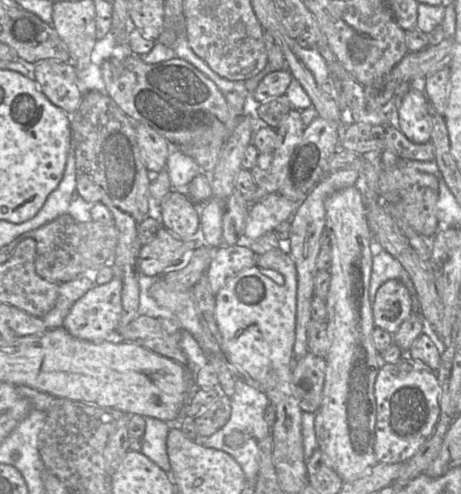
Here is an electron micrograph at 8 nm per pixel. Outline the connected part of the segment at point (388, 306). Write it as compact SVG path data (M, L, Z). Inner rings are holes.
M391 279L378 288L372 311L375 326L394 334L413 313L413 301L402 282Z

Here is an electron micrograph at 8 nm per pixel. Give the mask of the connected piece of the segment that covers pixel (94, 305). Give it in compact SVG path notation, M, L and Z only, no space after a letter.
M114 276L107 284L95 285L74 303L62 327L73 337L90 342L123 342L117 332L123 310L122 290L123 281L119 276Z

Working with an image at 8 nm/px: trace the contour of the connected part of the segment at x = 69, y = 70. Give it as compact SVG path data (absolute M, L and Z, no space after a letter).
M44 63L35 66L35 82L39 90L55 106L68 115L78 109L84 94L77 85L77 71L69 63Z

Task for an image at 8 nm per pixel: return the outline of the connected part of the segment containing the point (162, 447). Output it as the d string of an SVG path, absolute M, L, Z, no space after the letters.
M144 417L145 433L141 439L141 453L147 456L171 476L171 465L167 454L167 436L170 426L167 422L153 417Z

